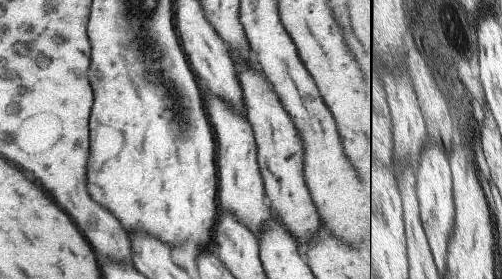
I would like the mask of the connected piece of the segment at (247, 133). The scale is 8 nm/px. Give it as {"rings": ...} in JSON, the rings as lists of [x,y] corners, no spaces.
{"rings":[[[207,93],[207,99],[205,99],[205,113],[217,145],[217,197],[221,203],[221,211],[227,209],[233,217],[235,215],[239,217],[237,221],[245,221],[249,229],[257,231],[259,225],[265,221],[265,217],[269,217],[269,207],[263,203],[261,175],[257,165],[257,147],[255,147],[251,127],[239,111],[231,109],[229,103],[225,103],[221,97],[211,93]]]}

